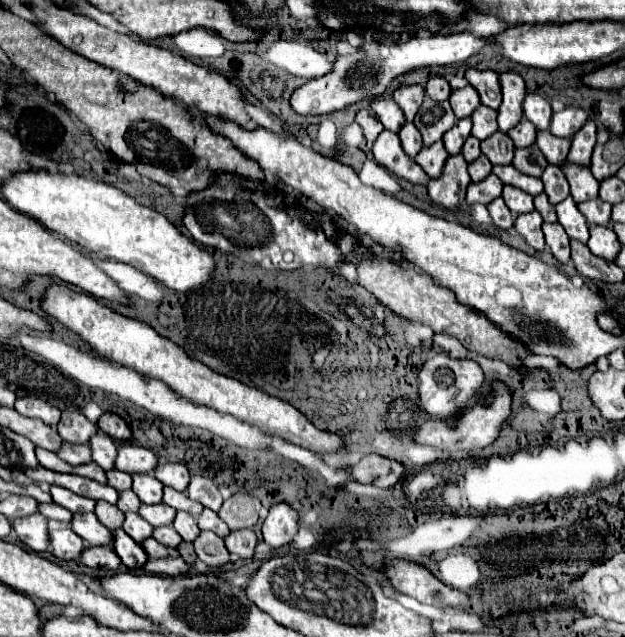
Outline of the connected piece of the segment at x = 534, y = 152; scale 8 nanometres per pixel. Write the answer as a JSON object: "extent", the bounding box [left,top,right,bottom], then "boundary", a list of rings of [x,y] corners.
{"extent":[512,145,548,177],"boundary":[[[530,145],[530,147],[524,147],[524,149],[516,149],[514,151],[514,159],[512,159],[512,165],[526,173],[526,175],[532,175],[532,177],[540,177],[544,167],[548,165],[546,157],[542,155],[542,151],[538,151],[536,145]]]}

